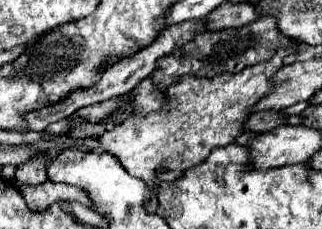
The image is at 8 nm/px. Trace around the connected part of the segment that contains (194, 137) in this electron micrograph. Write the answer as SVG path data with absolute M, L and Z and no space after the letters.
M279 48L267 62L247 66L237 74L223 72L213 78L183 76L179 84L167 88L167 104L147 116L131 116L115 130L101 134L97 140L105 152L119 158L123 168L141 178L155 190L155 170L167 168L171 174L185 172L201 164L213 148L227 146L245 130L245 122L251 116L251 108L275 90L273 76L283 66L283 58L295 54L295 48Z

